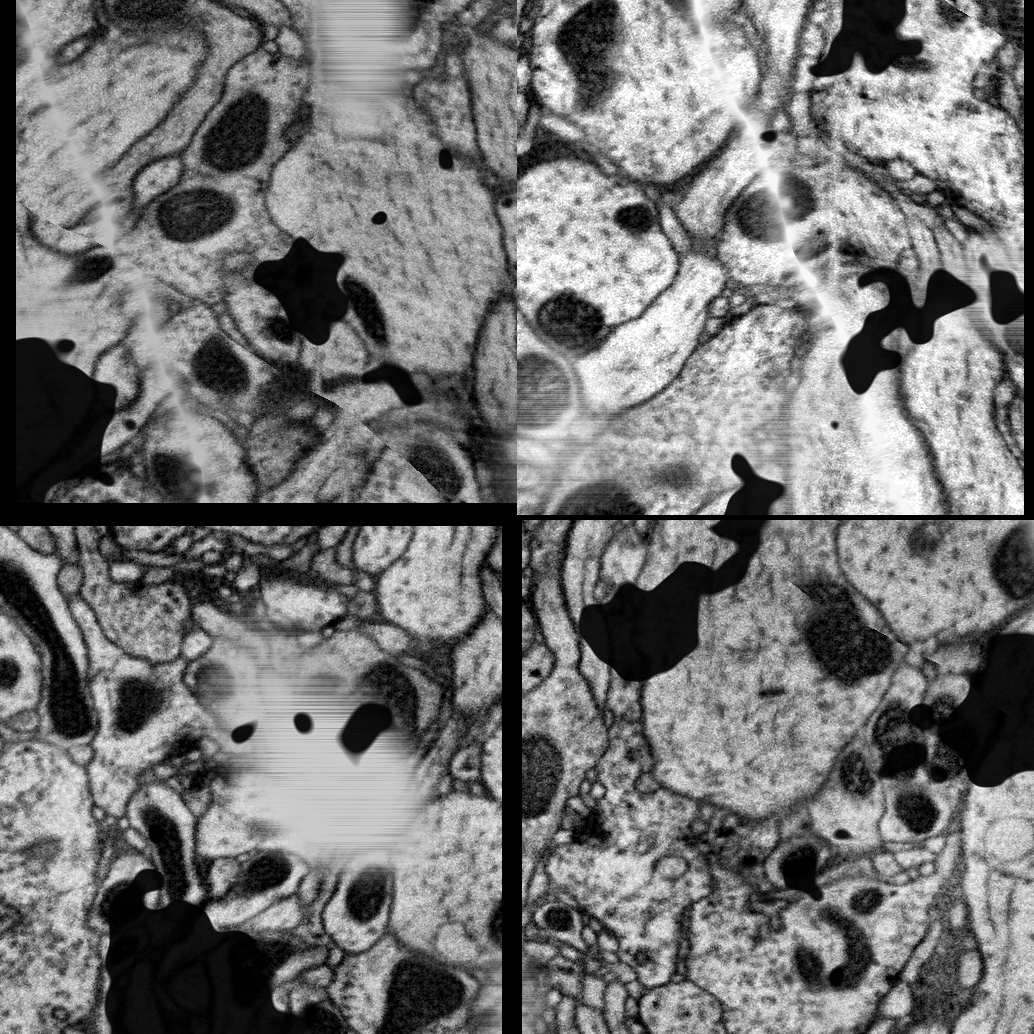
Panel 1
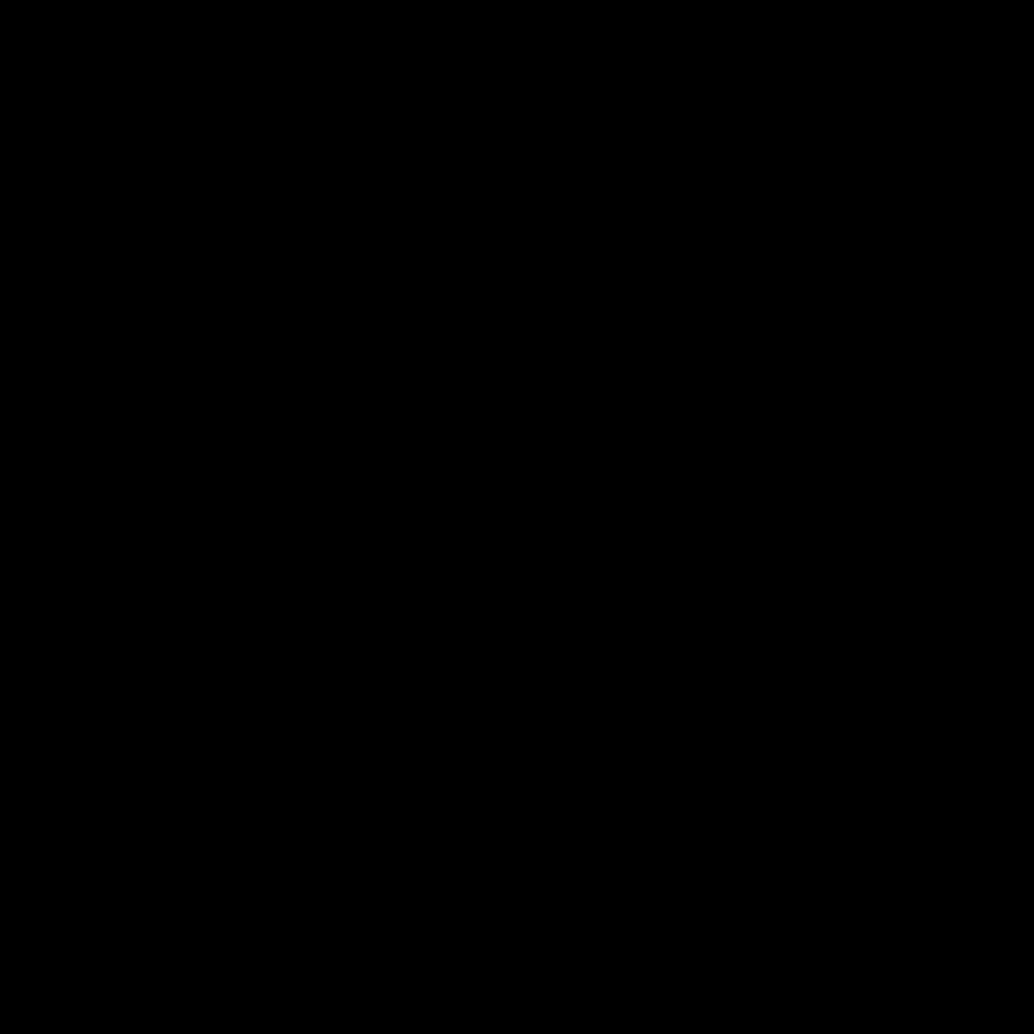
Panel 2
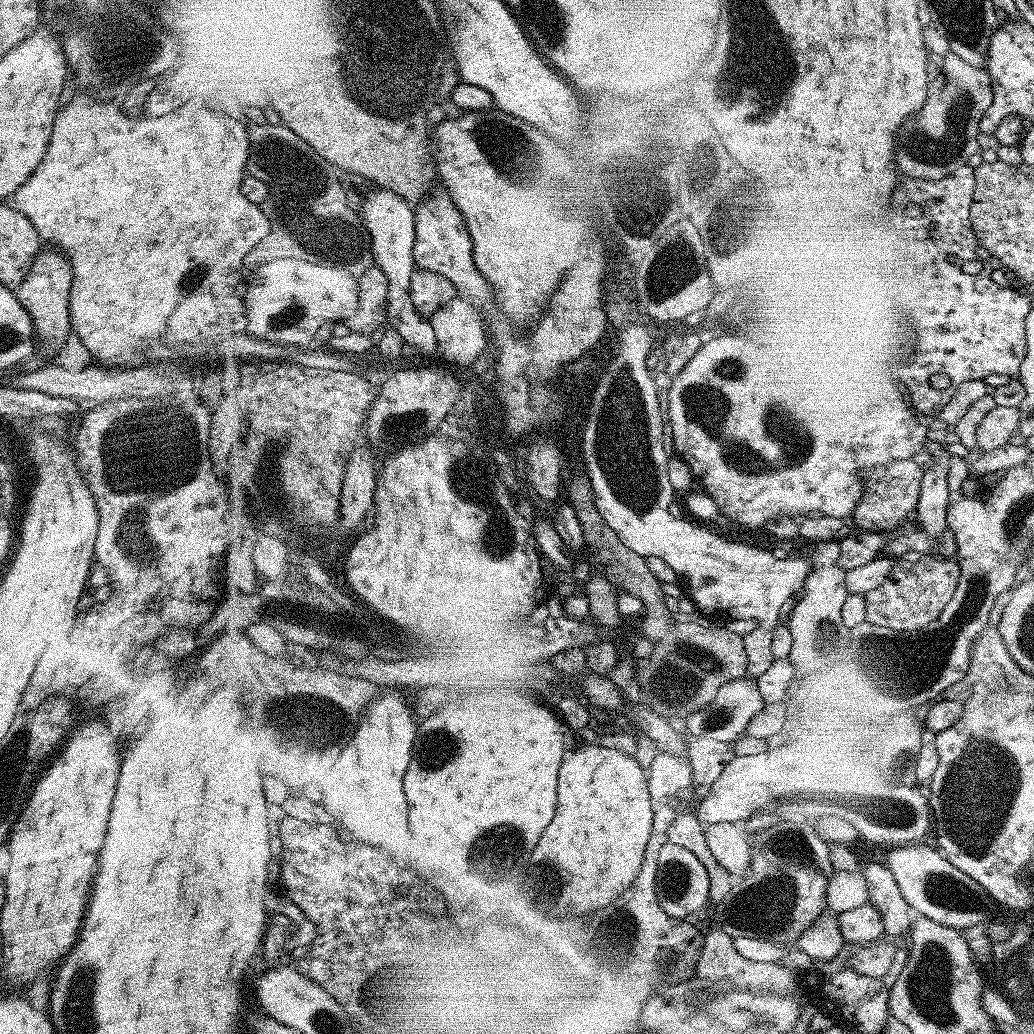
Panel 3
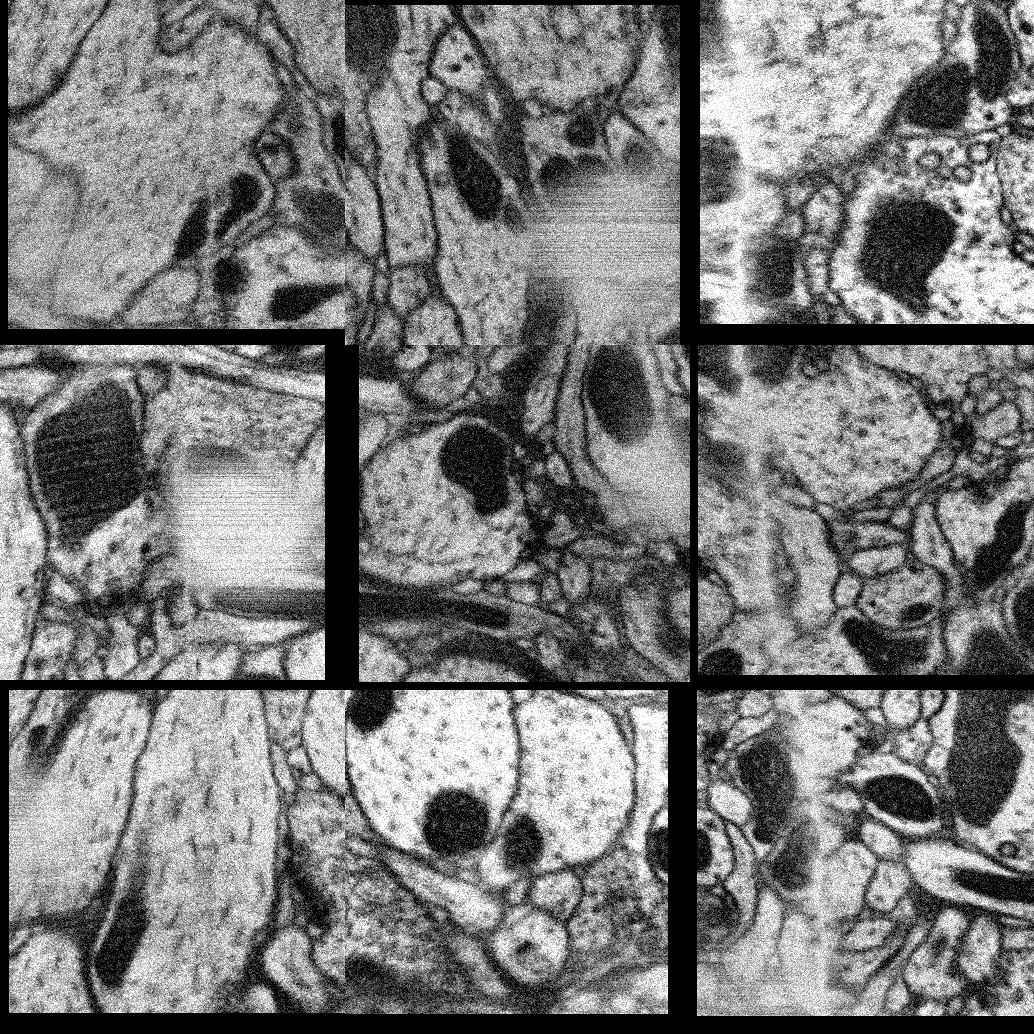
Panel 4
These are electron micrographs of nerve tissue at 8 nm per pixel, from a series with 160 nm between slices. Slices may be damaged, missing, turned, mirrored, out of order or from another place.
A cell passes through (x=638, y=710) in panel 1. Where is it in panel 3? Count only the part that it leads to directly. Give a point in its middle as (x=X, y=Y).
(x=932, y=143)

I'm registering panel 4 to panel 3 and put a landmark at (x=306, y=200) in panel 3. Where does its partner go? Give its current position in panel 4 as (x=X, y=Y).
(x=305, y=164)

